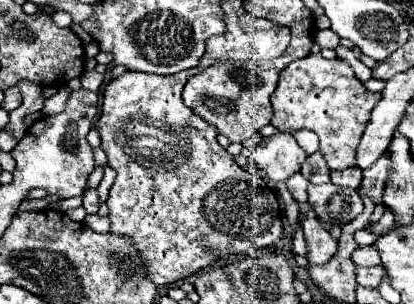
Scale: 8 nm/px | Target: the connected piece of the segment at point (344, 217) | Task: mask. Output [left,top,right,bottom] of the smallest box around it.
[309,183,363,225]

